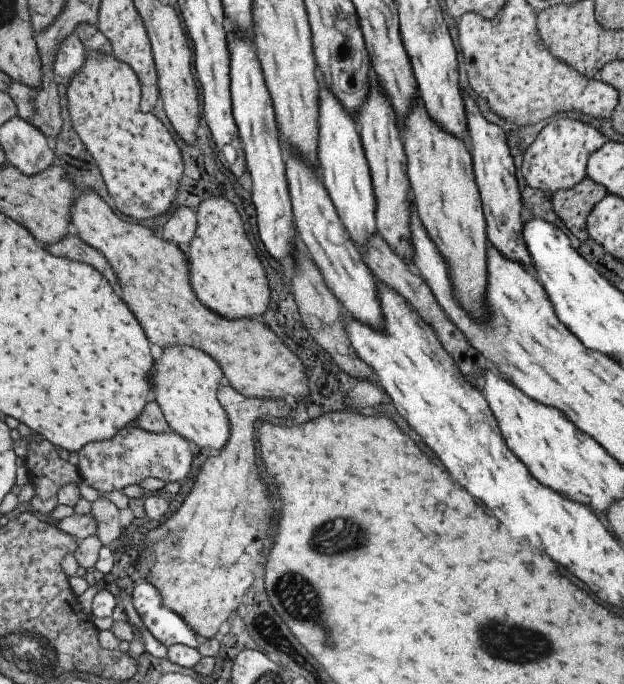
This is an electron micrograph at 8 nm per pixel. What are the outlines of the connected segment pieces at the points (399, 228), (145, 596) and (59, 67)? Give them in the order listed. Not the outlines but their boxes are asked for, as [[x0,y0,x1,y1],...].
[[355,90,413,260],[131,580,201,649],[52,34,85,78]]

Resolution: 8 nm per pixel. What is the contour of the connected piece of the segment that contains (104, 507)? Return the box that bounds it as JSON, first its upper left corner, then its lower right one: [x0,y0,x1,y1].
[90,499,121,546]

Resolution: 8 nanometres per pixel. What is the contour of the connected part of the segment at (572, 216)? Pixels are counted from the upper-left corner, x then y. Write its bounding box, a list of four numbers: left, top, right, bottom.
[550,176,606,240]

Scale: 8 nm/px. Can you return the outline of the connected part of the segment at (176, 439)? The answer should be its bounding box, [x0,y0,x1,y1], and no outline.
[76,424,192,492]

